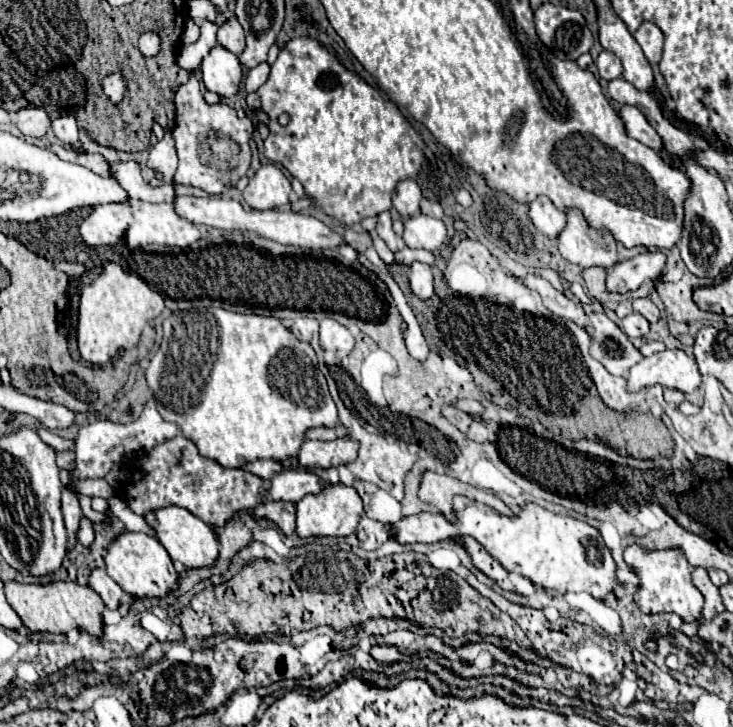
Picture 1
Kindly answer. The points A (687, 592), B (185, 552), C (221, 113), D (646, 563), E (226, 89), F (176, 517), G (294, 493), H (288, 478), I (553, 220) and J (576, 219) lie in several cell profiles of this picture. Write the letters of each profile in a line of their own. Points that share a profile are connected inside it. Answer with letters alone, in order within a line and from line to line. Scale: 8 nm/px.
A D
B F
C
E
G H
I
J

